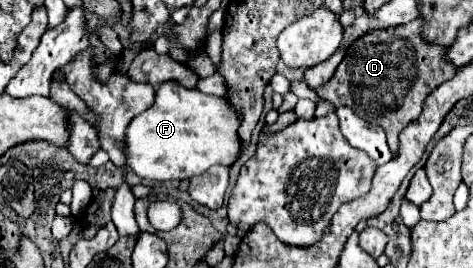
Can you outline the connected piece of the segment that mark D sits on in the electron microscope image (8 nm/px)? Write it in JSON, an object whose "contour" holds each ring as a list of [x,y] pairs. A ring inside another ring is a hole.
{"contour":[[[376,30],[358,38],[338,64],[332,80],[318,88],[322,100],[334,106],[350,106],[364,120],[380,124],[386,130],[392,154],[398,154],[400,130],[422,114],[426,96],[456,74],[454,64],[446,58],[448,46],[434,46],[418,32],[420,30]]]}

